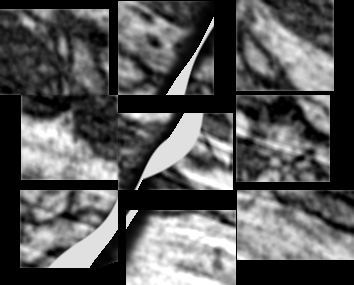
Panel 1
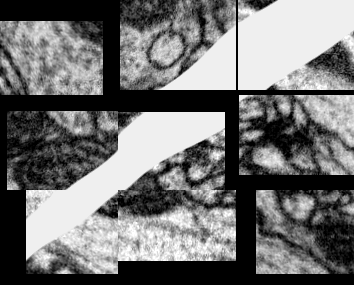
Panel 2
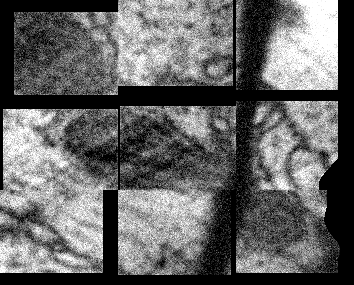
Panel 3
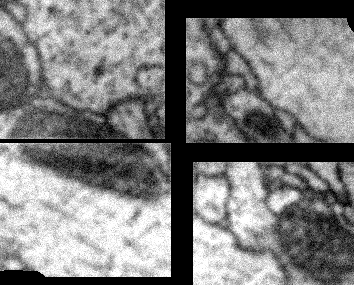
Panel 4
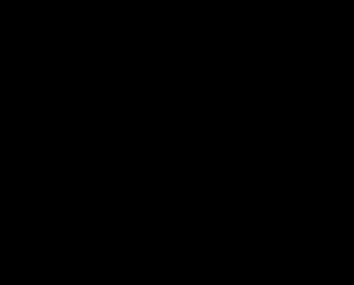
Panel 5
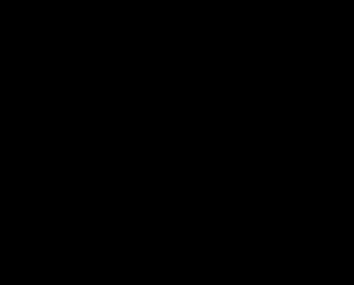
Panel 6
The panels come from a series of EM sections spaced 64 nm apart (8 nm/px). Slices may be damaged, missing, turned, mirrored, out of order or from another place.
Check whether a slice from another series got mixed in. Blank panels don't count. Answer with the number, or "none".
none

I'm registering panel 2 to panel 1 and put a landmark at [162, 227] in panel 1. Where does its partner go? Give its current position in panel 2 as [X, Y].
[153, 226]

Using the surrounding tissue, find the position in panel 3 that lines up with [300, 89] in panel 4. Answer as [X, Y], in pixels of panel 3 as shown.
[279, 65]

